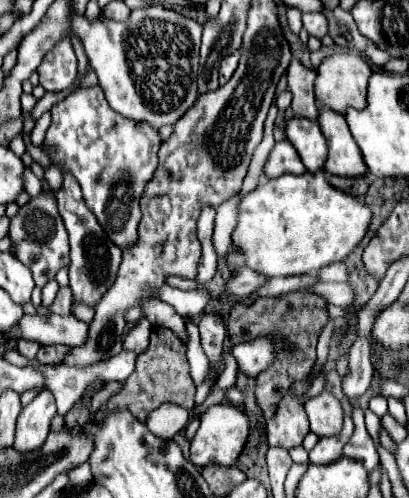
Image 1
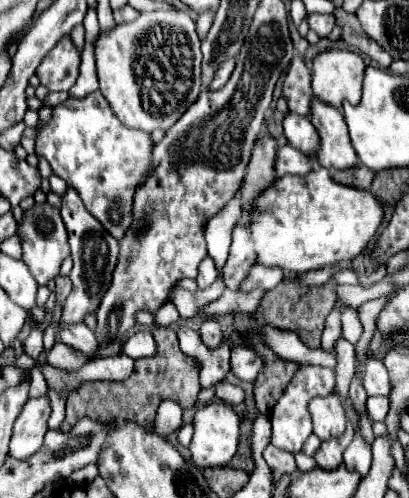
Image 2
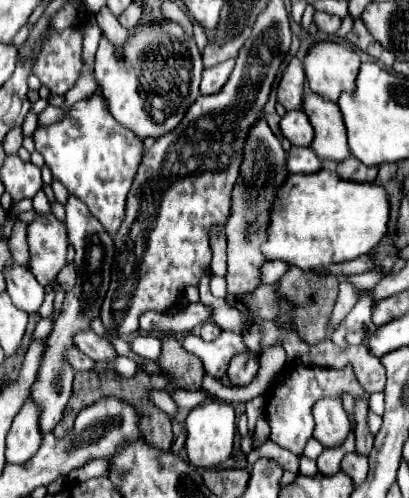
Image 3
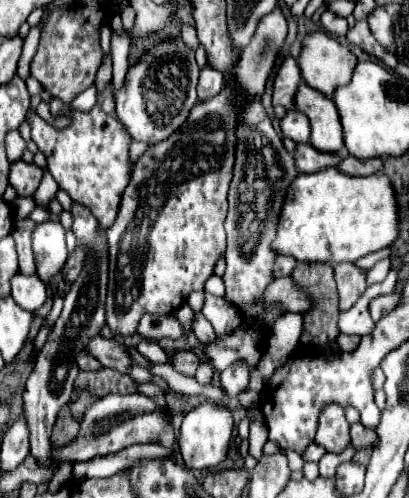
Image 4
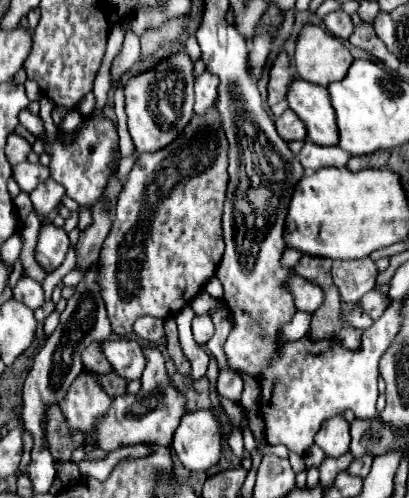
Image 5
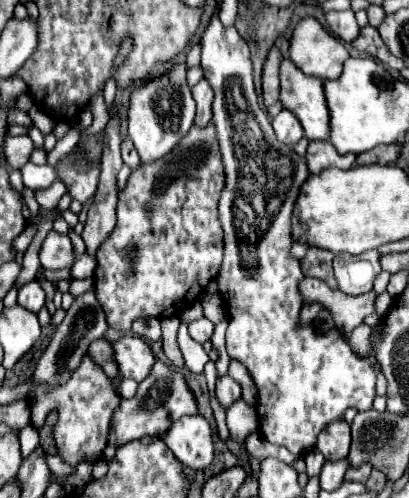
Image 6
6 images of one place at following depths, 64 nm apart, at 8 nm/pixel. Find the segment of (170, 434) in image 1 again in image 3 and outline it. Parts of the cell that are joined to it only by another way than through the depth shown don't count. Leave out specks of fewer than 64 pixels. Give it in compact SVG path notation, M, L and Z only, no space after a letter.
M152 390L150 392L150 399L159 409L168 414L170 418L176 416L178 406L176 406L176 402L170 398L170 395L166 391Z

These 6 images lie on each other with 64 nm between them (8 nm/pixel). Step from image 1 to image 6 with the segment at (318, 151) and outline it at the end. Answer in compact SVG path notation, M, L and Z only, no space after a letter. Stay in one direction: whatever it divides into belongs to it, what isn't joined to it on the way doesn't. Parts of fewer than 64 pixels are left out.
M282 110L272 120L272 126L274 126L274 132L276 132L276 136L278 136L280 142L296 144L304 136L304 128L302 128L300 120L290 110Z

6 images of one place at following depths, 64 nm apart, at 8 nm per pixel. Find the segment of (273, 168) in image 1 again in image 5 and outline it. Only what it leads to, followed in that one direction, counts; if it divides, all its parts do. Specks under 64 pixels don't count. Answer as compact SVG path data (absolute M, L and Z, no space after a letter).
M310 140L304 142L298 158L300 158L300 164L304 164L306 172L316 172L316 170L326 168L326 166L344 168L344 164L348 162L348 154L342 148L318 146L318 144L312 144Z

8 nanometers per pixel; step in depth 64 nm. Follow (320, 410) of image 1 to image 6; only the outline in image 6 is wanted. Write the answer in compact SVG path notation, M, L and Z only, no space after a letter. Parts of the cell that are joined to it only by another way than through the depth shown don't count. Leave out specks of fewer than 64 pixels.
M344 418L330 422L316 440L316 448L326 456L326 460L340 460L348 456L350 448L350 424Z

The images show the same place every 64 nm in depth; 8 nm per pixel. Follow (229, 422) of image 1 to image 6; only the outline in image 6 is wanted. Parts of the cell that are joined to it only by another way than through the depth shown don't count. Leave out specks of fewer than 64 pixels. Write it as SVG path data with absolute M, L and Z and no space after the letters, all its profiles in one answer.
M200 414L182 416L176 424L172 424L168 436L164 436L164 442L190 470L204 470L214 460L212 426Z

